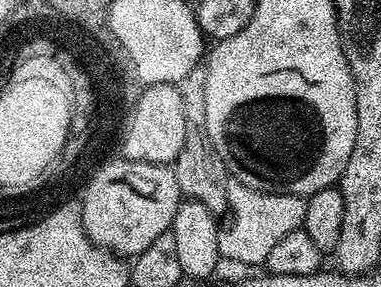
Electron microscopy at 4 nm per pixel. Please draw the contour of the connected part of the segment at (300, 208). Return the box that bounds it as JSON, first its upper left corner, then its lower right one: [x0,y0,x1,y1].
[218,180,306,266]

